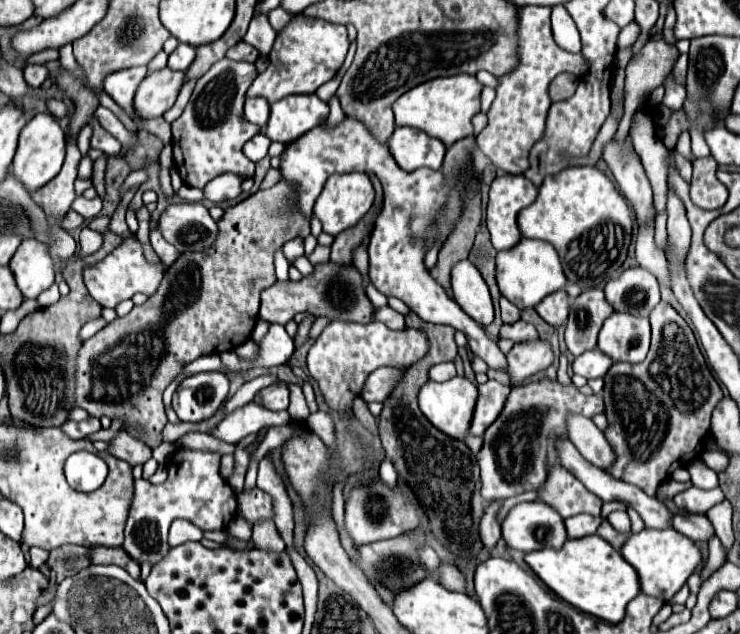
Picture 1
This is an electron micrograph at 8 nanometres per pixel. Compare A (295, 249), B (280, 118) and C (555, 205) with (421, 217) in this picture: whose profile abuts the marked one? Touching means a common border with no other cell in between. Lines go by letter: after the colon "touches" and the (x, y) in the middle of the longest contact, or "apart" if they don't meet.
A: apart
B: touches (304, 133)
C: apart

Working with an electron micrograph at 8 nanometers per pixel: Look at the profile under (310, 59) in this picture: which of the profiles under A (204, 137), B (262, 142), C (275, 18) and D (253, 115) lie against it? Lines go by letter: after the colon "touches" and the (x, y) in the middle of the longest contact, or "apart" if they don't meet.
A: touches (250, 85)
B: apart
C: touches (285, 24)
D: touches (259, 96)

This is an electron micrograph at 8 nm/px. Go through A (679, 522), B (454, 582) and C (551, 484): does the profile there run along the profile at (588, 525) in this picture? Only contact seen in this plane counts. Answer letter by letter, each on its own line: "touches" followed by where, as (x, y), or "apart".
A: apart
B: apart
C: touches (583, 513)

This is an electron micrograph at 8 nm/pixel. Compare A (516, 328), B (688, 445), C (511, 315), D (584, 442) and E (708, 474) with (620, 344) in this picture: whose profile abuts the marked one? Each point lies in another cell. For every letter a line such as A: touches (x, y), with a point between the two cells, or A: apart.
A: apart
B: touches (647, 350)
C: apart
D: apart
E: apart

